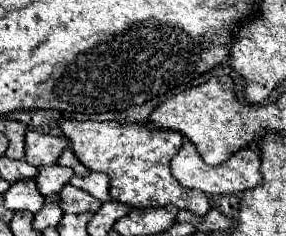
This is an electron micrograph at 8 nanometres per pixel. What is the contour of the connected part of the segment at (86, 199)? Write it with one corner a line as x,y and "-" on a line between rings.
67,184
59,192
59,206
67,214
79,214
79,212
97,212
101,208
101,202
97,202
89,192

